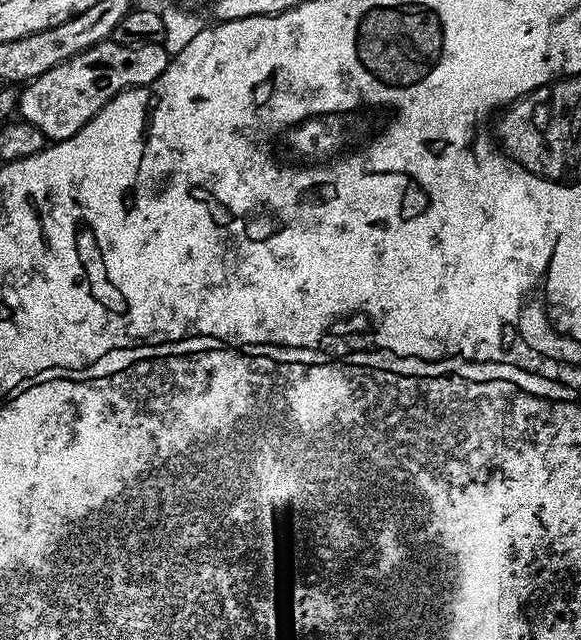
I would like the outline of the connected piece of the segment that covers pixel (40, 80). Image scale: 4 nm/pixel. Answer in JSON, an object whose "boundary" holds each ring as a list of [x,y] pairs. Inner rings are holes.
{"boundary":[[[102,41],[89,47],[81,55],[73,55],[65,63],[45,71],[37,79],[26,82],[19,95],[18,116],[33,123],[37,131],[45,134],[48,142],[64,141],[69,135],[77,135],[105,103],[109,103],[124,89],[136,89],[139,85],[153,83],[164,71],[169,54],[162,44],[122,45],[120,41]]]}

